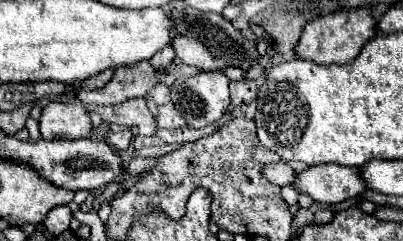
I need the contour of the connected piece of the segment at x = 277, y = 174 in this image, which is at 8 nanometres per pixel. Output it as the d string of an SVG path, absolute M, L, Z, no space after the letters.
M276 162L276 164L270 164L266 170L262 170L266 174L266 178L270 178L274 184L278 186L290 186L292 184L292 166L288 166L286 162Z

